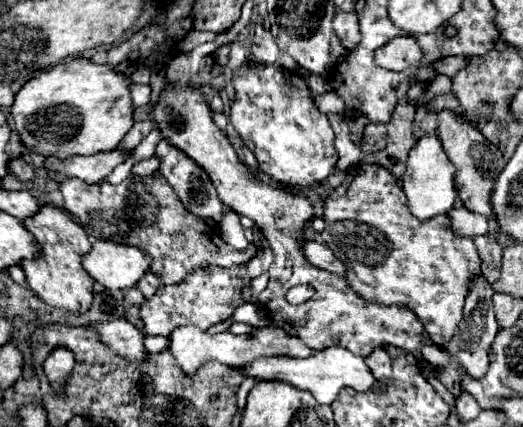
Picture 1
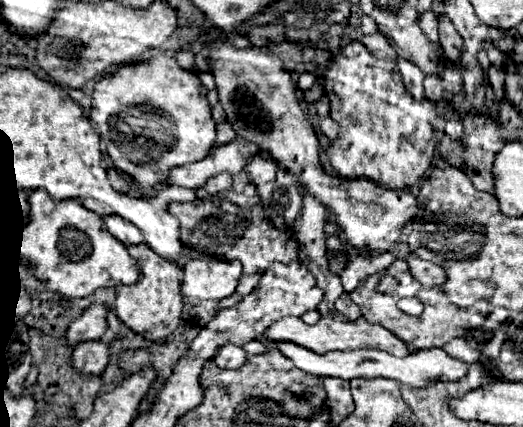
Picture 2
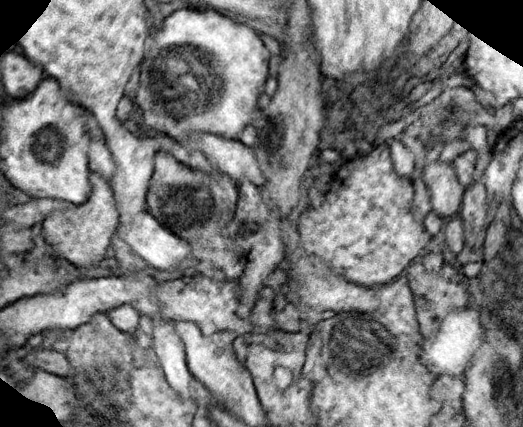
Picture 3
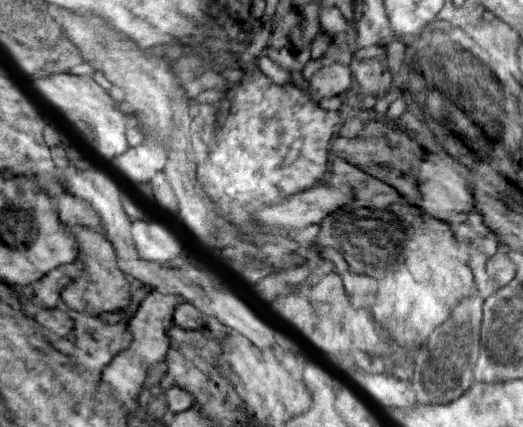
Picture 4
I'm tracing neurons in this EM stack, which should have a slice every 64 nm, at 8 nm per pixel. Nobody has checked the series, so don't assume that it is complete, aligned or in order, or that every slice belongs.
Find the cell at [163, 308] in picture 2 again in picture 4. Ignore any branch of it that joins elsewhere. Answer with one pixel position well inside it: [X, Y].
[101, 289]

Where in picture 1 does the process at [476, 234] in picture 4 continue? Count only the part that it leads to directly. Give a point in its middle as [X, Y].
[467, 223]

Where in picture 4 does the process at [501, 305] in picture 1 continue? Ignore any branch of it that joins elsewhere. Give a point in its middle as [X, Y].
[504, 271]

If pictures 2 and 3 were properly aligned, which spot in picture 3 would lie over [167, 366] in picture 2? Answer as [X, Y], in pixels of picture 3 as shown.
[65, 283]

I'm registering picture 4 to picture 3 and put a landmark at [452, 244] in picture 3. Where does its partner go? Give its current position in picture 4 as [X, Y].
[363, 104]

